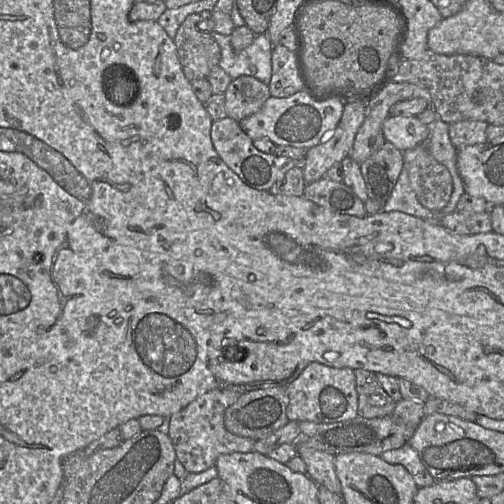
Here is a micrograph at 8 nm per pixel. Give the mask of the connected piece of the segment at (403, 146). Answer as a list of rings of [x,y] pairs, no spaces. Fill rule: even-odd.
[[[389,115],[382,124],[386,142],[405,152],[425,143],[430,135],[429,126],[421,123],[416,116]]]

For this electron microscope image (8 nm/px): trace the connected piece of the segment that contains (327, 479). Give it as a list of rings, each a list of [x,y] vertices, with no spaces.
[[[295,444],[298,455],[306,464],[306,474],[318,486],[325,486],[331,492],[341,495],[341,483],[335,471],[335,456],[323,451],[315,450],[306,445]]]

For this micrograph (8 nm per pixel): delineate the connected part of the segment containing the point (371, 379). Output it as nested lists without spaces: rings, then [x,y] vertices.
[[[355,369],[354,372],[358,393],[358,416],[363,418],[391,416],[397,402],[382,388],[376,373],[365,369]]]

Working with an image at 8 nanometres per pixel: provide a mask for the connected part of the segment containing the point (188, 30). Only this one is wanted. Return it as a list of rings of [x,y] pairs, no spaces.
[[[199,13],[188,15],[173,39],[183,73],[189,82],[207,78],[221,58],[221,49],[213,36],[199,29],[200,20]]]

